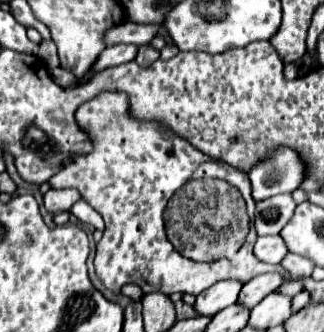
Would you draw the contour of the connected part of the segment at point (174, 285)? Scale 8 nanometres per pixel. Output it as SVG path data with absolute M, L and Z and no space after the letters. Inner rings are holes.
M100 93L76 111L80 127L94 139L94 151L80 155L64 165L50 180L53 189L74 187L104 219L106 231L96 245L96 275L112 293L120 293L124 283L136 283L144 293L190 293L198 295L218 281L234 279L248 283L262 273L280 273L286 283L294 281L282 265L266 265L252 253L256 233L250 231L244 247L232 259L196 263L184 259L166 237L164 209L168 199L190 179L224 179L242 195L250 195L248 177L212 157L200 153L186 139L158 123L140 123L128 115L128 97L124 93ZM154 179L154 181L152 181ZM150 181L150 185L148 185Z

